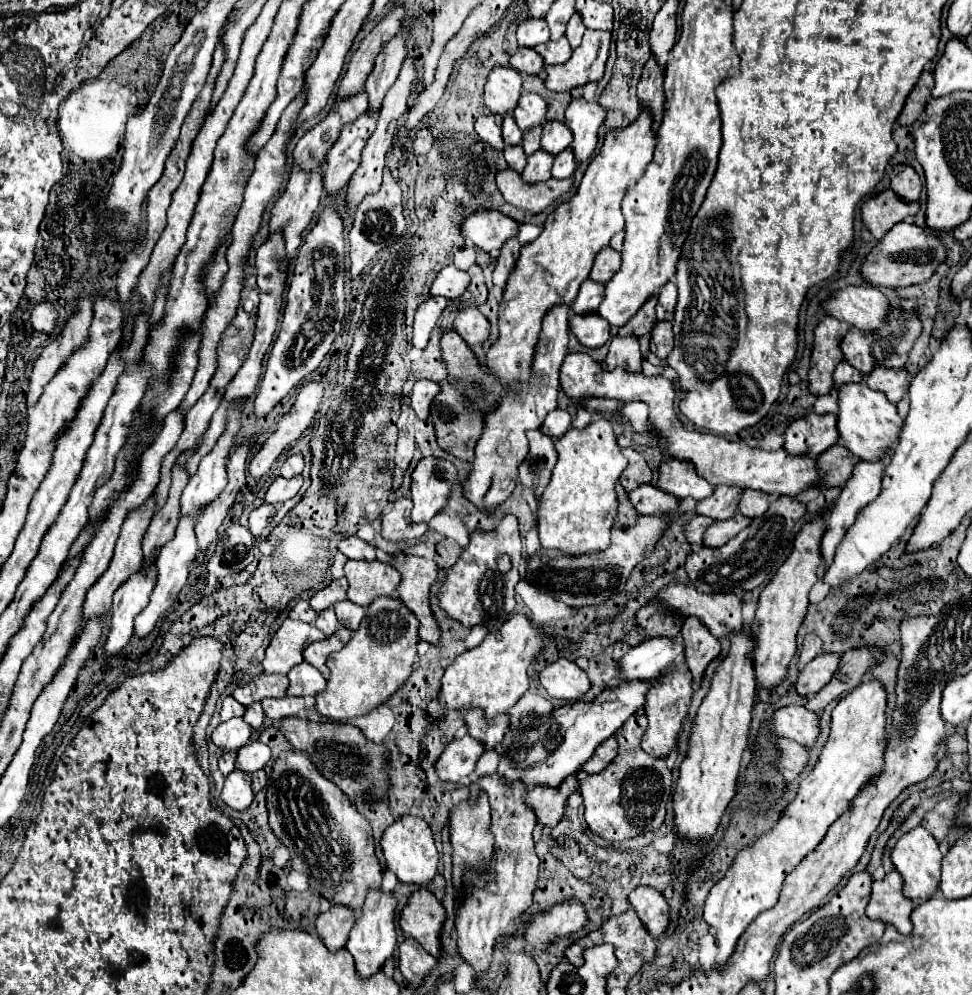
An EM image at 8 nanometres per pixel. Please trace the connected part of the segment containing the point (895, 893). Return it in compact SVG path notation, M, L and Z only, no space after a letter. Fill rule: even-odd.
M898 871L888 873L884 879L872 883L872 897L868 903L868 917L880 919L884 923L894 925L902 935L908 935L912 931L910 913L914 909L912 901L904 897L902 893L904 881Z

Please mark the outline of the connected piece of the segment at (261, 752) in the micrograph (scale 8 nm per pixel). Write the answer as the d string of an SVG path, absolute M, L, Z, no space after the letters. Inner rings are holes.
M250 741L244 745L244 749L238 749L236 757L236 769L244 773L256 773L264 769L270 761L270 747L260 741Z

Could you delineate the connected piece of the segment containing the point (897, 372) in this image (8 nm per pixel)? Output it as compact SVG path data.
M874 369L872 375L866 377L866 383L876 391L886 393L888 401L892 403L898 403L910 387L906 369Z

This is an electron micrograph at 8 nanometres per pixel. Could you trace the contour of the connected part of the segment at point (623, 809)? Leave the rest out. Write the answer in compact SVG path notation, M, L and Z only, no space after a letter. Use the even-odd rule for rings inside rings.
M632 715L616 733L616 739L620 743L618 757L604 771L580 779L580 793L584 797L586 809L584 819L594 835L610 843L628 841L640 833L658 829L666 815L666 803L672 797L672 773L668 771L666 761L656 761L640 749L646 727L646 717Z

